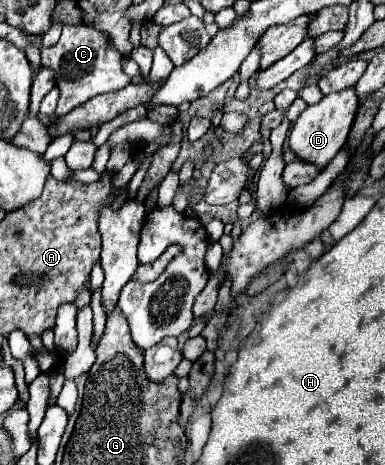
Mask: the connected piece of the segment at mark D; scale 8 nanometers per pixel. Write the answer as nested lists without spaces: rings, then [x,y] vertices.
[[[346,88],[342,92],[328,94],[318,104],[308,106],[298,116],[298,120],[294,122],[290,136],[288,136],[290,150],[294,152],[294,156],[302,162],[314,164],[318,170],[324,170],[330,164],[330,160],[340,152],[340,148],[346,144],[356,110],[358,110],[358,98],[356,98],[354,88]]]

